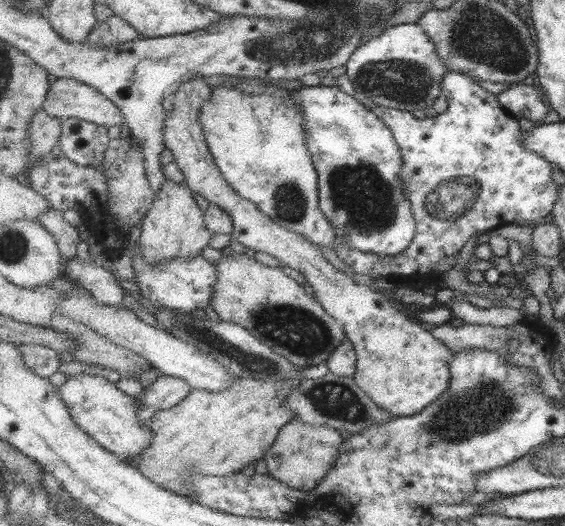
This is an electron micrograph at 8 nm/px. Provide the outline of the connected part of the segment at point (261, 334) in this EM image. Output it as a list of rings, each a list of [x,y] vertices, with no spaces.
[[[241,254],[222,255],[216,264],[218,281],[214,284],[212,306],[221,321],[236,322],[246,327],[261,342],[265,342],[277,354],[284,356],[299,368],[311,368],[327,362],[333,351],[347,337],[340,322],[333,318],[315,295],[305,292],[303,285],[283,272],[281,266],[271,267],[253,257]]]

